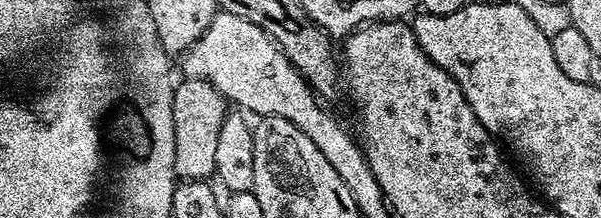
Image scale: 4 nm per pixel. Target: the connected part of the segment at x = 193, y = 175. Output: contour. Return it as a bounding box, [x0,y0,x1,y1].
[172,78,228,181]

